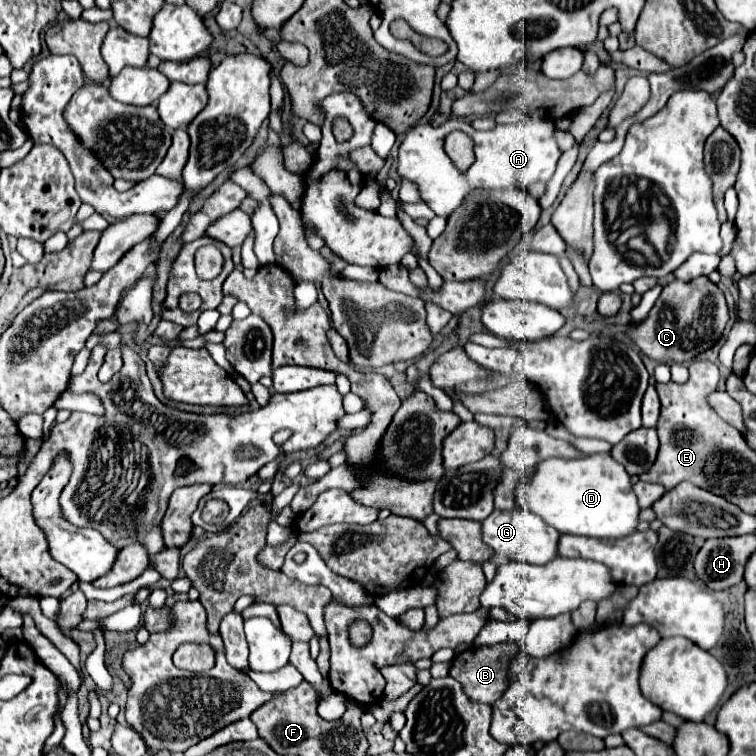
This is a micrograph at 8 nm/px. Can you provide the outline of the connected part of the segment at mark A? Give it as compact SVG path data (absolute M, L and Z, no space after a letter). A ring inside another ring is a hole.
M447 120L437 128L431 124L417 124L407 132L403 144L399 146L397 174L399 178L405 178L419 188L421 200L437 216L447 218L455 208L461 206L463 198L471 191L515 190L515 187L519 186L519 188L526 188L529 192L529 186L537 180L543 180L543 183L547 185L547 180L555 172L555 164L559 156L561 152L557 148L551 122L537 122L537 132L533 132L533 128L529 128L527 124L505 124L505 126L495 126L489 132L477 132L465 120L461 122ZM453 130L461 130L469 134L475 142L477 160L465 174L461 174L455 168L455 164L443 150L443 138Z

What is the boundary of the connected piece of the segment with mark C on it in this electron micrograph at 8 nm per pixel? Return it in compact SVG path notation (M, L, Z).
M699 276L689 282L671 280L663 288L647 320L633 326L629 336L645 356L657 362L689 362L723 336L727 322L729 308L723 292L707 276Z

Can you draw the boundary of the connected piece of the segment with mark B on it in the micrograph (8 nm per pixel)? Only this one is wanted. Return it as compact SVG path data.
M493 644L493 646L481 646L481 648L467 648L459 654L455 654L451 668L449 668L449 676L459 680L459 684L463 684L463 692L467 692L467 696L477 702L477 704L493 704L495 700L499 700L499 696L505 692L507 688L507 668L509 668L509 660L519 652L517 644Z

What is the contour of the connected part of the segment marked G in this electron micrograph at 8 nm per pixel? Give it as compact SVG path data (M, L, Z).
M515 508L511 512L493 510L481 522L481 538L495 552L495 556L501 560L515 560L515 562L527 562L527 564L547 564L557 556L559 532L555 532L555 528L547 526L537 514L523 510L523 508Z

